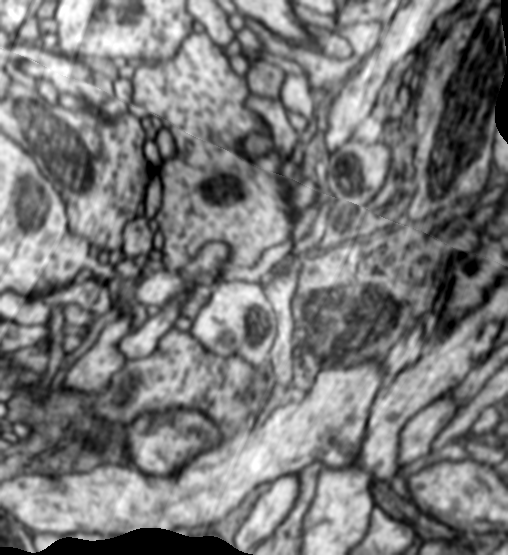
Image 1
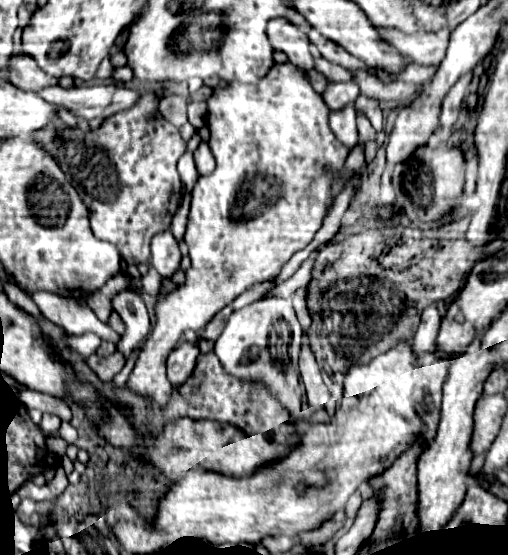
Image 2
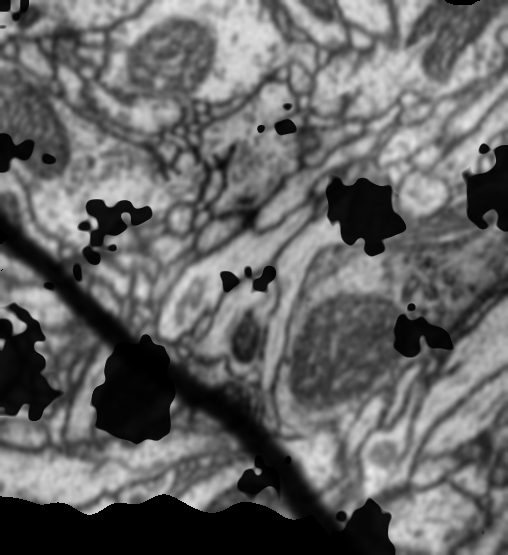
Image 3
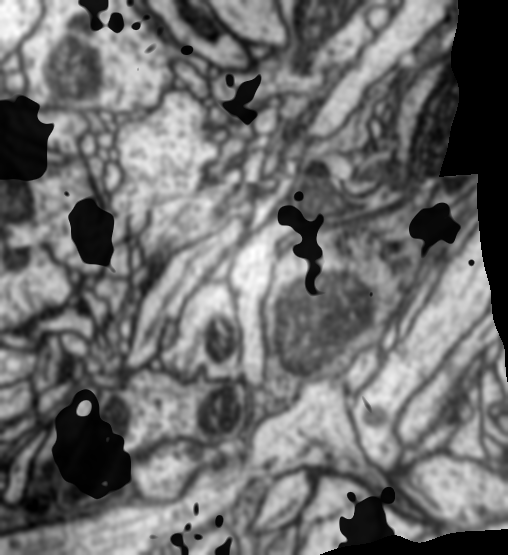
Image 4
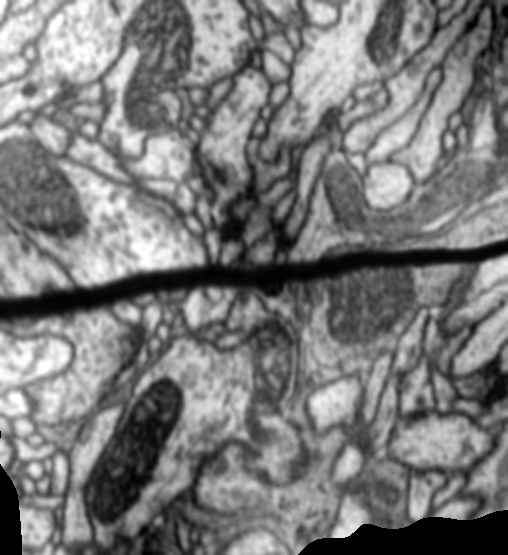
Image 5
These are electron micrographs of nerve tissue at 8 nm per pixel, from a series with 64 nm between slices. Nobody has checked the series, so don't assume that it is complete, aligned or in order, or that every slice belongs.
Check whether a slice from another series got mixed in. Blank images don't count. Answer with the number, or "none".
none

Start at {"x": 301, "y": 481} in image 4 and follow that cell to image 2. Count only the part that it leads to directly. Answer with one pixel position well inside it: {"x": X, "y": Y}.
{"x": 348, "y": 545}

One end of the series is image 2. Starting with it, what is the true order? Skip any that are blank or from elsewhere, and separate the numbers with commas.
2, 1, 4, 3, 5

